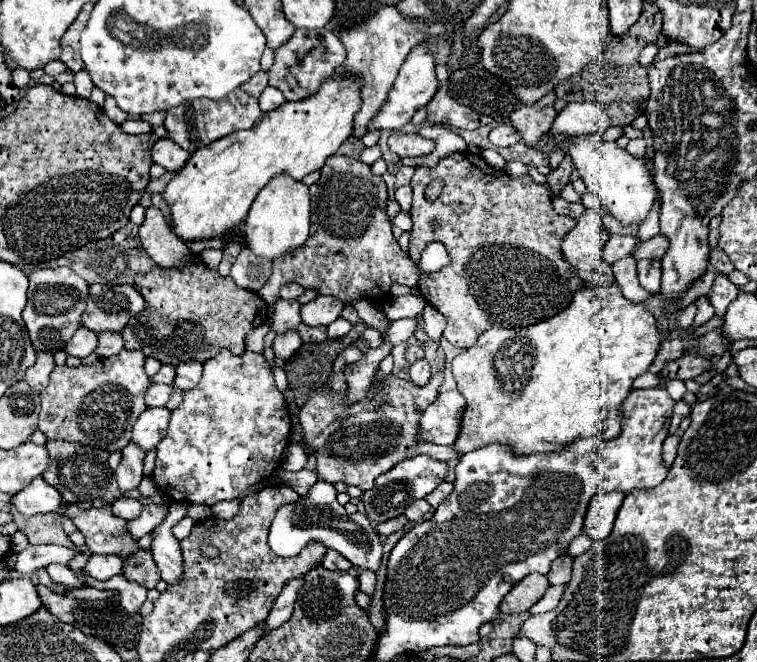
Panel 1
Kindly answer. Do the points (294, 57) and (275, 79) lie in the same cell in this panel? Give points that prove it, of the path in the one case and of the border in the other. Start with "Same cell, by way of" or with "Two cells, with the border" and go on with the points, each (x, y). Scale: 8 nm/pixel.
Same cell, by way of (280, 62)

